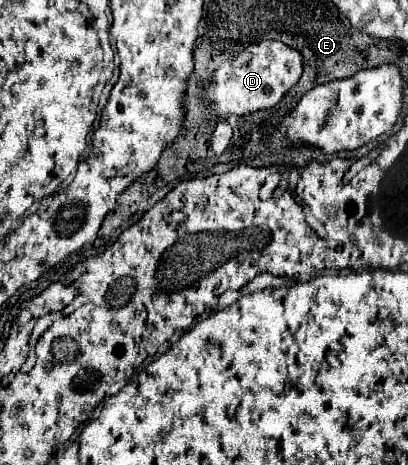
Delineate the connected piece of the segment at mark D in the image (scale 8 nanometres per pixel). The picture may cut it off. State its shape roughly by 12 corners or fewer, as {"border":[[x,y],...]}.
{"border":[[260,41],[214,71],[210,117],[272,109],[302,57]]}

